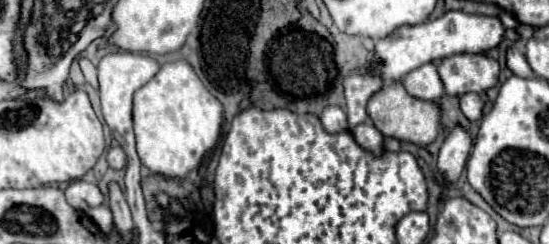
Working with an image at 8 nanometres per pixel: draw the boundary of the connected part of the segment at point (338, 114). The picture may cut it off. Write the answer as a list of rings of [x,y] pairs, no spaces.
[[[336,105],[326,107],[322,111],[322,115],[320,115],[320,121],[322,121],[322,125],[324,125],[324,129],[328,133],[340,133],[340,131],[346,131],[348,129],[346,113],[340,107],[336,107]]]

